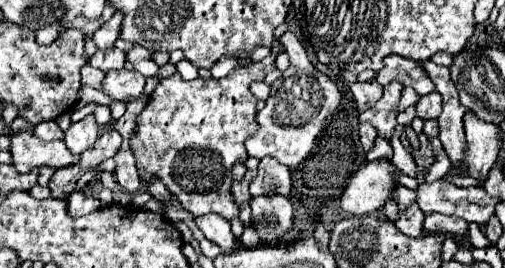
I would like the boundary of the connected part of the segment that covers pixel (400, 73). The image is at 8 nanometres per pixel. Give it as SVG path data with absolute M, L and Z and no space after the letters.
M397 54L385 56L383 68L375 74L375 80L381 86L387 86L393 80L403 82L403 86L411 86L419 96L431 94L435 90L429 76L425 74L425 70L415 60L407 60L407 58L397 56Z

